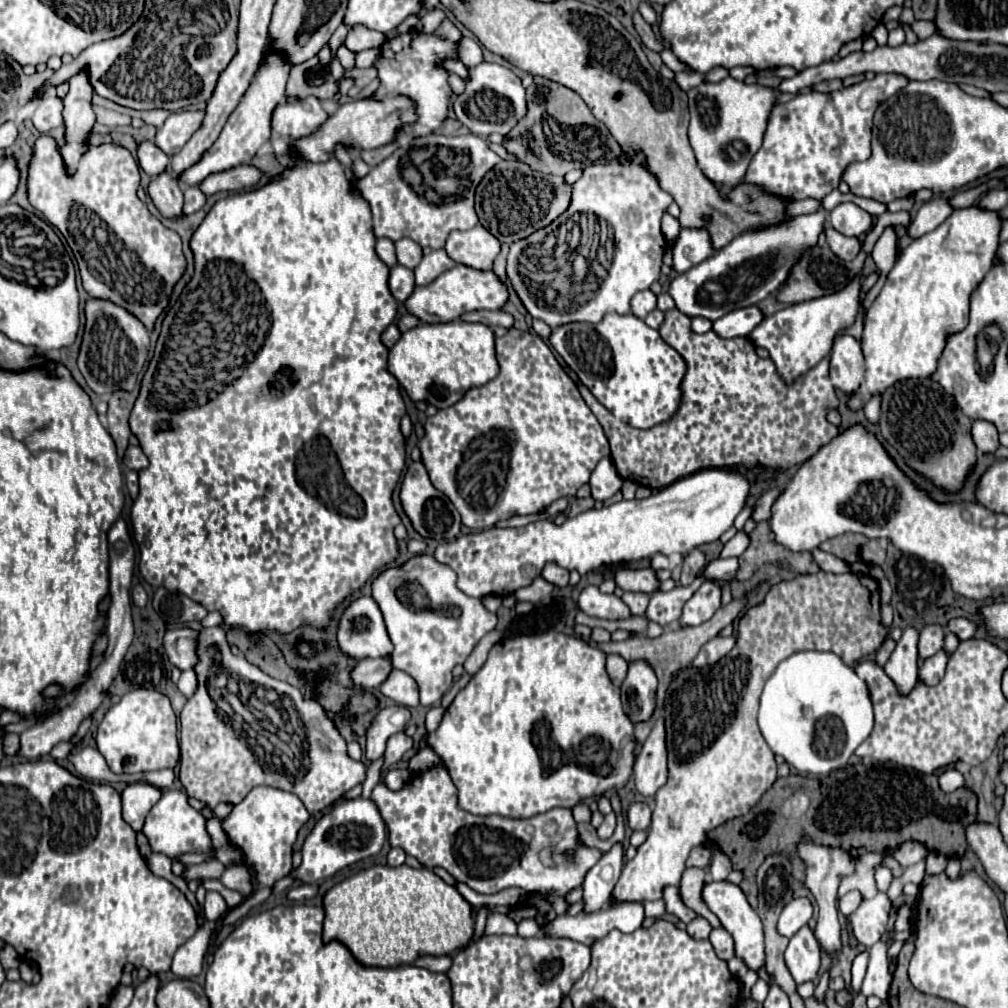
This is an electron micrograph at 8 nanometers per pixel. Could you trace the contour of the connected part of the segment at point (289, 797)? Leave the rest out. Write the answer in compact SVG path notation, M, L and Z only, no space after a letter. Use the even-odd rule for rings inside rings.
M257 786L239 804L235 804L229 816L221 822L223 832L231 846L245 856L245 866L253 870L255 882L261 886L273 886L275 880L291 872L291 854L299 828L309 820L309 812L303 802L291 794L271 786Z

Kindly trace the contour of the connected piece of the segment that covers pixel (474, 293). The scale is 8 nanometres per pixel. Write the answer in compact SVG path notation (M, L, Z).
M457 264L443 272L427 286L415 286L413 294L405 300L407 312L415 314L421 322L453 322L473 310L499 310L507 302L507 288L495 278L493 272L479 272L475 268Z

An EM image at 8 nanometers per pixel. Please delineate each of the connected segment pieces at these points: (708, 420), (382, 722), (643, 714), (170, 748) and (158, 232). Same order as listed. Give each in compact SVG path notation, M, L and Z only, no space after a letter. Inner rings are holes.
M667 310L665 320L659 326L663 342L675 348L681 358L687 362L687 372L681 382L681 402L677 412L667 420L649 430L639 430L627 422L617 420L605 406L601 406L587 386L577 384L583 400L597 416L599 424L605 430L605 436L611 446L611 460L621 478L641 482L651 490L667 488L679 478L687 478L699 470L707 468L747 468L755 472L757 482L771 480L777 472L783 472L791 466L797 466L811 458L819 446L827 444L833 436L839 434L839 428L827 420L829 410L837 410L839 398L835 386L829 380L829 356L813 366L807 374L795 378L795 382L783 382L771 358L759 358L755 346L749 338L719 338L713 330L707 334L697 334L691 330L691 320L679 310Z
M405 706L381 708L373 718L371 726L367 728L367 752L365 752L367 758L377 760L385 752L387 740L393 734L403 732L407 722L409 722L409 710Z
M631 662L627 678L621 684L623 710L631 722L647 720L655 710L657 678L647 662Z
M137 688L127 692L99 724L97 748L113 774L139 774L161 768L175 768L179 762L177 716L169 698L157 690Z
M43 134L33 144L31 162L27 168L29 204L43 212L47 222L57 226L65 236L77 258L83 288L89 292L89 296L113 300L115 304L135 314L151 330L157 316L167 306L175 282L185 270L185 256L181 250L179 234L165 228L147 210L147 206L137 198L137 188L139 166L131 152L119 144L89 144L87 154L83 154L83 158L79 160L79 170L75 170L75 174L67 174L67 166L63 166L63 158L59 154L59 144L55 142L55 138Z

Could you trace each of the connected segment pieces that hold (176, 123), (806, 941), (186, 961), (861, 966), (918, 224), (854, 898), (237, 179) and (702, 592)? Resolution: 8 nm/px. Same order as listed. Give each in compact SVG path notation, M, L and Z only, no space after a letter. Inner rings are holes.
M203 110L197 112L173 112L165 124L157 130L155 144L167 154L173 156L177 154L185 142L199 130L203 124Z
M803 926L785 950L785 964L797 984L805 984L817 978L821 966L821 948L809 926Z
M207 922L203 928L197 930L197 934L193 938L189 938L173 956L173 964L171 964L171 972L181 976L181 978L191 978L197 976L201 972L201 964L203 964L203 956L207 952L209 940L215 932L217 924L215 922Z
M863 950L855 956L853 960L853 968L851 968L851 990L853 992L861 992L861 984L867 972L867 962L869 962L869 950Z
M935 198L935 200L923 204L921 210L917 212L915 220L909 224L909 236L915 240L915 238L921 238L923 234L935 230L951 212L953 212L953 208L947 204L945 198Z
M853 890L853 892L847 892L843 898L839 898L837 906L843 916L849 916L859 906L859 902L861 902L861 894L857 890Z
M245 164L245 166L235 166L231 170L223 170L219 174L211 174L211 178L205 178L199 184L199 188L203 190L205 196L211 196L221 190L235 192L235 190L253 186L253 184L257 184L257 180L259 180L259 170Z
M705 580L699 590L685 602L681 626L697 626L709 620L721 608L721 588L715 580Z

